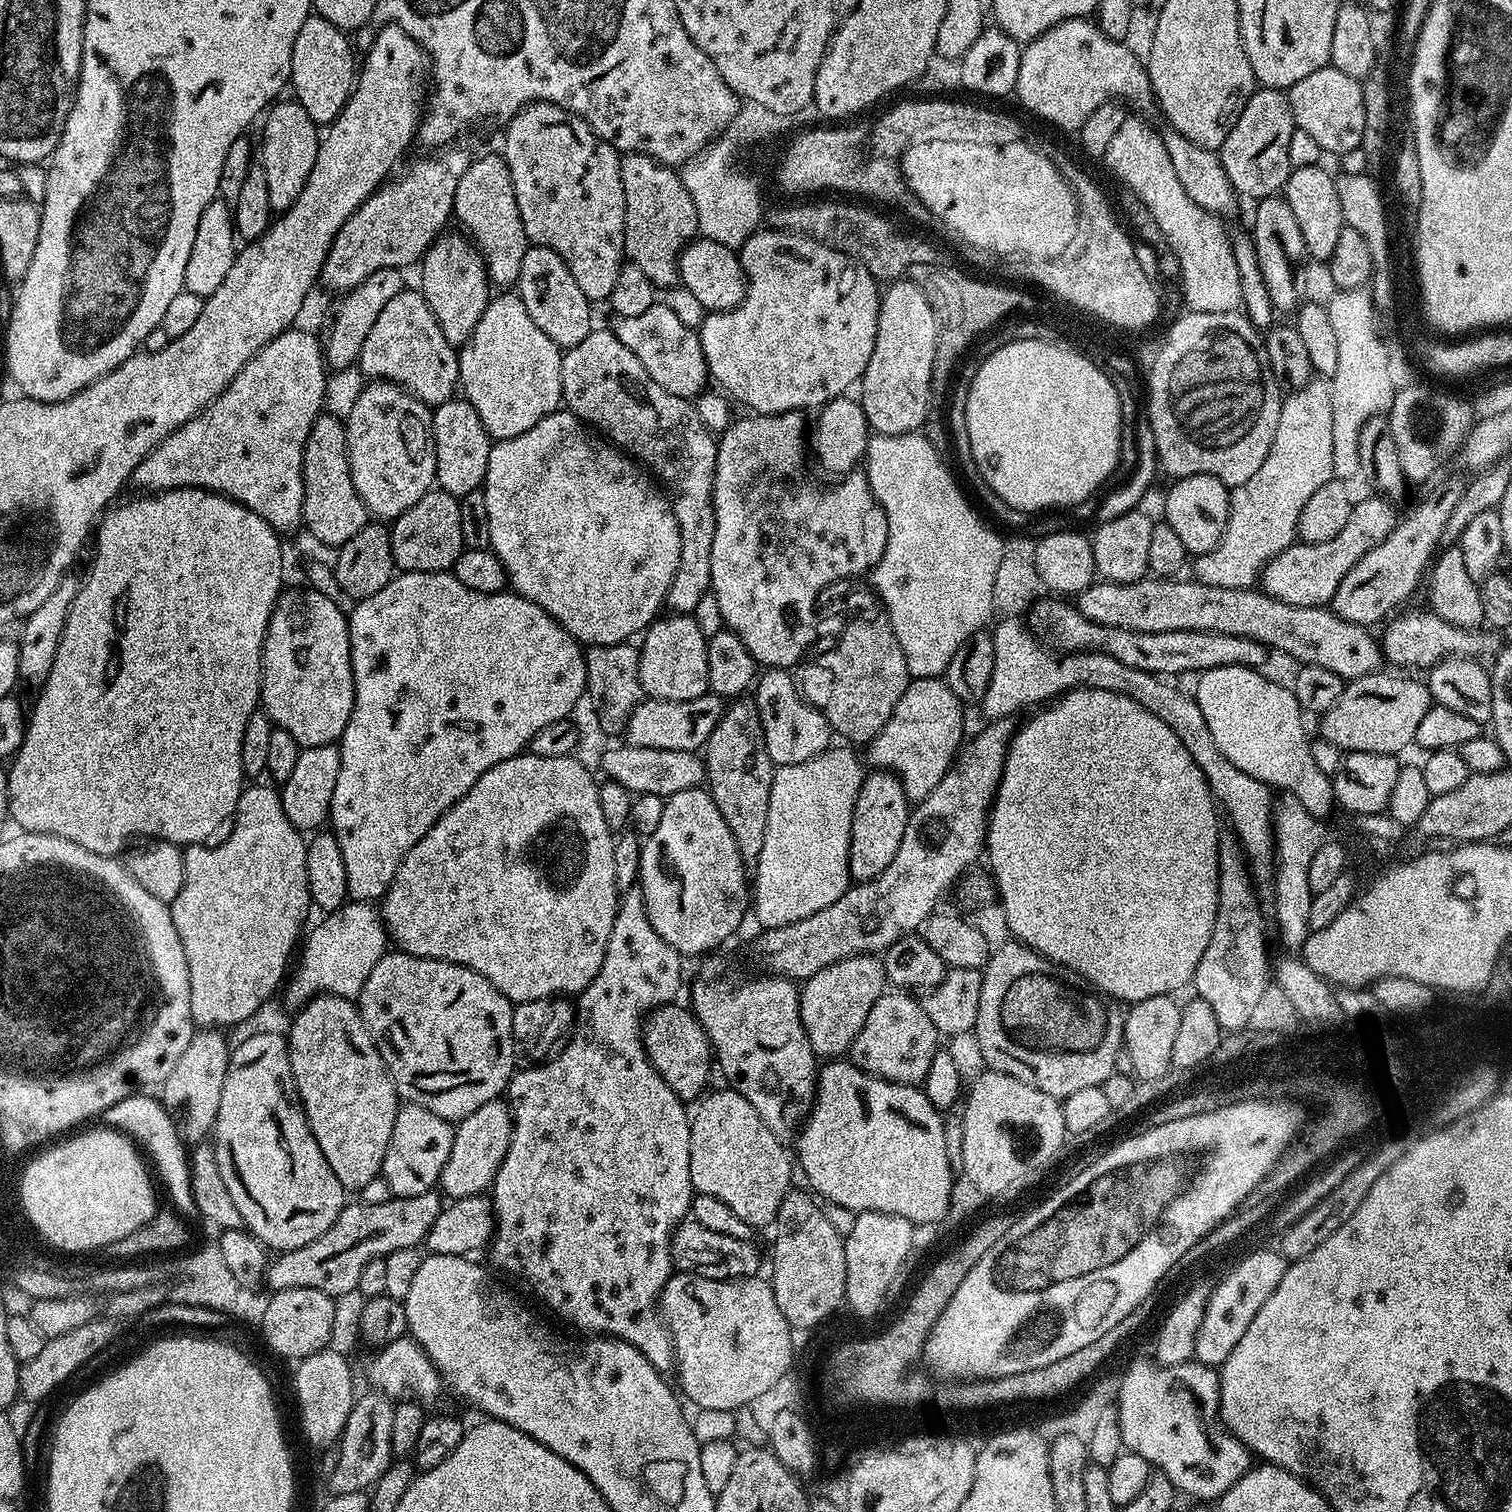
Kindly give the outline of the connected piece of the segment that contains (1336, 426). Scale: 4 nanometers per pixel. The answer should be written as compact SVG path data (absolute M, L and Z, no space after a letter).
M1337 289L1327 305L1330 326L1337 340L1337 369L1330 378L1333 403L1333 477L1345 482L1352 481L1360 473L1358 437L1362 426L1370 418L1385 415L1392 408L1398 386L1390 366L1390 356L1380 340L1375 299L1367 289Z

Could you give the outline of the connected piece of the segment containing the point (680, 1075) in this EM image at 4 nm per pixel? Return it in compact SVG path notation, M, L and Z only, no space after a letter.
M673 1002L652 1009L644 1022L644 1049L654 1070L662 1074L666 1086L670 1086L681 1100L696 1102L709 1087L708 1075L714 1072L714 1049L708 1042L704 1027L696 1021L696 1013L685 1005L684 1008L680 1002Z

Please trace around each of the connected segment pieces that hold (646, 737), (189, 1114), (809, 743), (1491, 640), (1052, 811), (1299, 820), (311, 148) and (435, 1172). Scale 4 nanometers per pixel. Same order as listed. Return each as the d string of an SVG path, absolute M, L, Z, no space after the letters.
M705 694L689 700L653 700L645 698L628 719L622 729L625 741L634 746L646 746L654 750L682 750L696 752L703 749L710 738L714 726L722 718L725 701L721 697Z
M205 1028L193 1031L190 1046L182 1050L182 1058L174 1062L174 1070L166 1074L158 1088L158 1099L170 1113L180 1112L180 1128L185 1141L195 1146L209 1139L218 1118L218 1106L222 1106L222 1082L226 1082L230 1043L223 1031Z
M767 669L754 685L754 699L762 722L762 734L766 738L766 750L773 765L806 762L825 752L833 743L832 727L824 715L800 695L795 675L791 671Z
M1432 611L1408 612L1405 616L1397 615L1387 621L1384 636L1382 635L1382 656L1385 661L1397 664L1397 669L1424 668L1431 669L1439 660L1447 656L1466 656L1469 658L1495 657L1498 652L1498 643L1491 631L1459 628L1442 618L1438 618Z
M1074 688L1037 712L1040 712L1037 716L1017 727L1008 743L1004 773L987 818L986 860L988 856L1004 920L1019 943L1083 978L1105 997L1117 1002L1135 1002L1151 996L1176 994L1187 980L1189 983L1195 977L1198 962L1202 962L1202 954L1210 942L1210 930L1214 930L1214 914L1218 910L1218 842L1222 825L1216 821L1218 805L1210 786L1202 770L1198 770L1198 762L1190 758L1190 750L1178 742L1178 734L1174 734L1162 718L1154 718L1150 710L1116 692Z
M1290 794L1283 797L1285 800L1278 804L1278 896L1280 901L1276 904L1276 924L1280 927L1280 940L1285 944L1287 951L1292 954L1303 953L1304 943L1308 941L1310 929L1310 902L1312 901L1312 891L1310 881L1306 878L1306 873L1310 870L1310 861L1314 858L1318 846L1322 846L1326 839L1324 833L1325 821L1321 817L1310 814L1302 802L1298 802Z
M273 103L263 117L265 120L262 163L266 170L266 186L270 186L270 206L276 214L294 206L298 194L302 194L302 186L306 186L306 178L310 178L310 170L314 170L314 158L318 154L321 142L318 125L310 118L310 114L306 114L306 110L302 110L300 104L280 103Z
M401 1103L396 1109L394 1130L390 1134L390 1146L382 1169L384 1180L390 1182L393 1197L433 1191L440 1183L442 1166L446 1166L453 1146L454 1128L449 1121L417 1104Z

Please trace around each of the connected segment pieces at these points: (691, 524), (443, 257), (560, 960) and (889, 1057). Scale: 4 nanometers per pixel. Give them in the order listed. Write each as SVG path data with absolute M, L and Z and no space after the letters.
M597 327L586 338L582 338L578 346L567 349L560 358L560 373L563 407L573 412L579 420L583 420L585 425L595 429L601 437L610 438L615 447L627 453L633 461L643 465L666 489L680 535L678 570L674 570L674 582L670 582L666 604L669 609L680 614L695 613L698 602L712 587L710 550L714 550L716 525L712 495L716 473L717 437L712 429L702 422L702 418L696 412L695 403L662 390L662 386L658 386L658 382L654 382L654 378L646 374L642 362L638 362L638 358L634 358L634 354L630 354L630 350L622 346L622 342L618 342L615 331L608 329L607 332L606 329Z
M448 230L437 236L436 241L424 253L419 265L418 288L423 292L434 318L438 318L438 326L442 326L446 342L462 346L470 338L470 334L474 334L474 326L478 326L478 318L482 318L486 310L490 299L490 281L480 249L467 235L452 231Z
M521 754L506 758L506 762L498 762L498 766L486 770L486 774L474 782L470 791L408 851L394 874L388 893L382 897L384 927L388 929L391 943L399 951L466 966L482 974L482 978L489 980L513 1005L556 998L559 992L583 992L602 966L606 942L616 917L618 891L614 878L614 832L606 826L606 818L602 818L602 805L598 802L598 780L588 773L582 761L576 759L575 755L542 758Z
M888 990L870 1006L870 1014L866 1014L866 1022L852 1043L851 1063L870 1076L881 1076L895 1084L923 1085L938 1051L938 1033L923 1003L912 996L904 990Z

